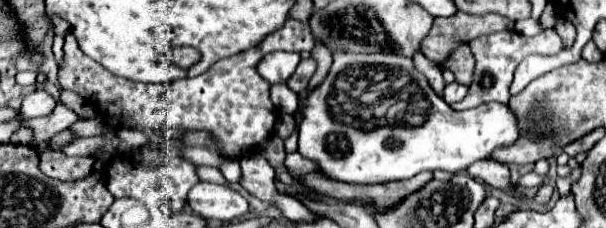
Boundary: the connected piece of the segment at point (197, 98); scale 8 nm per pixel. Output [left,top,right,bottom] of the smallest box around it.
[58,19,314,211]

